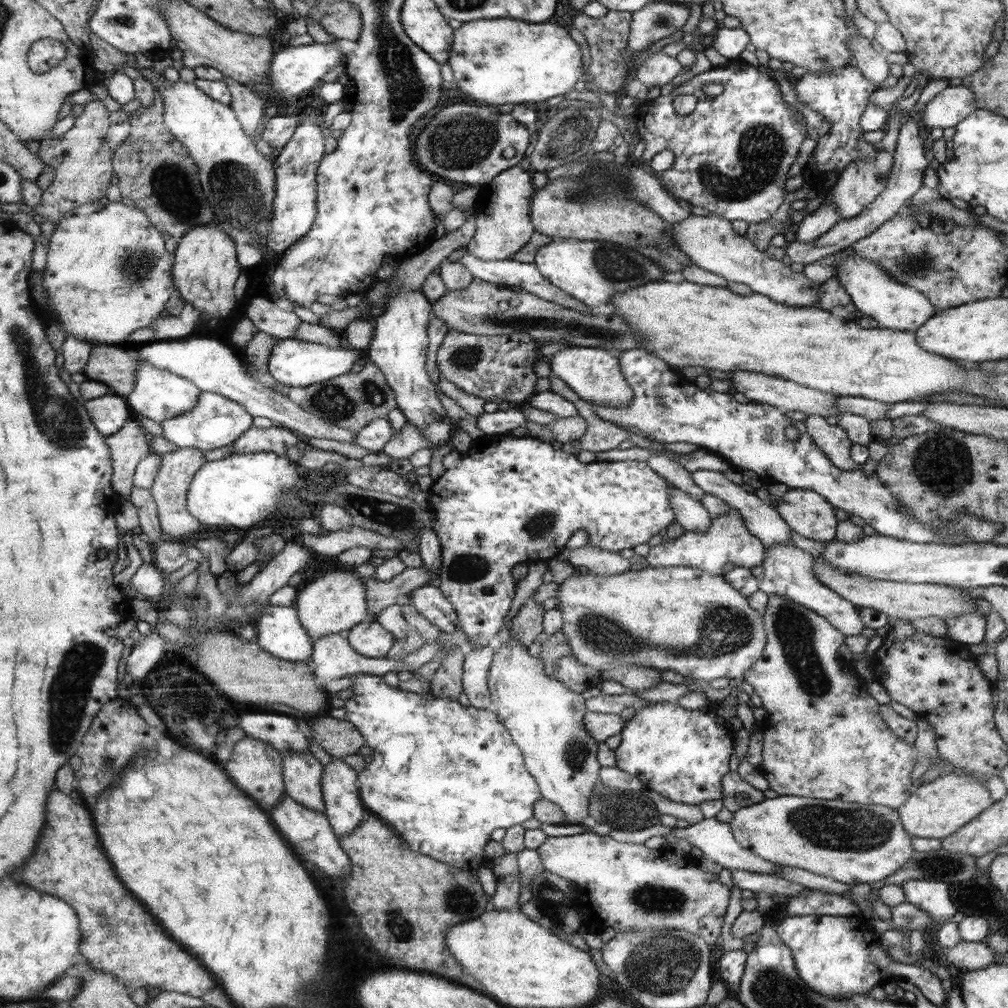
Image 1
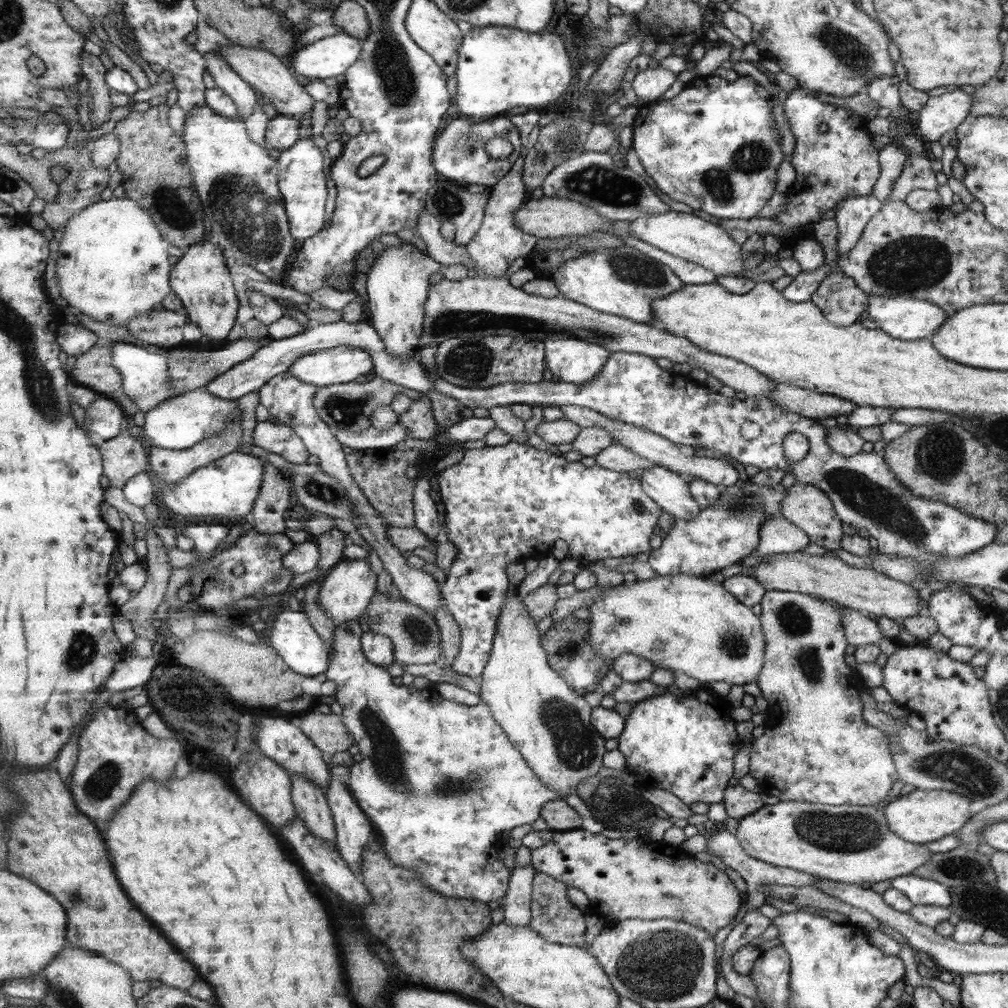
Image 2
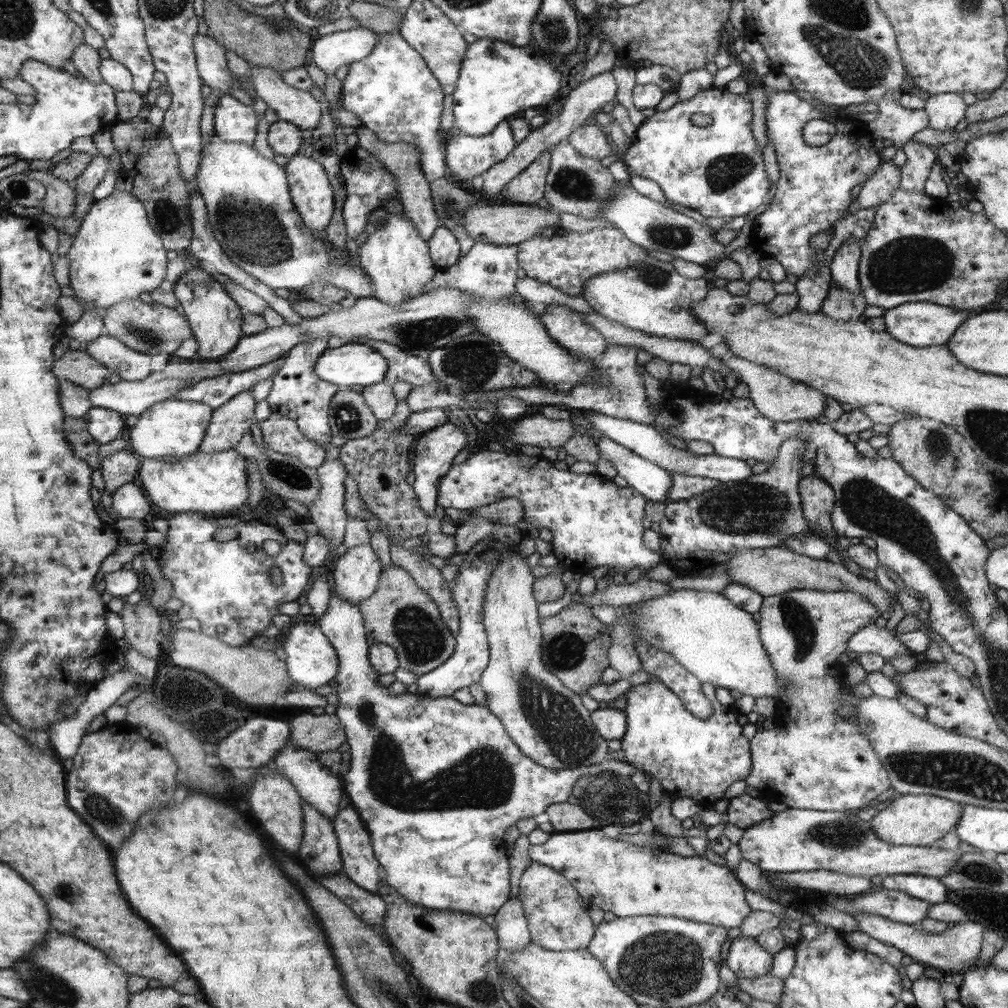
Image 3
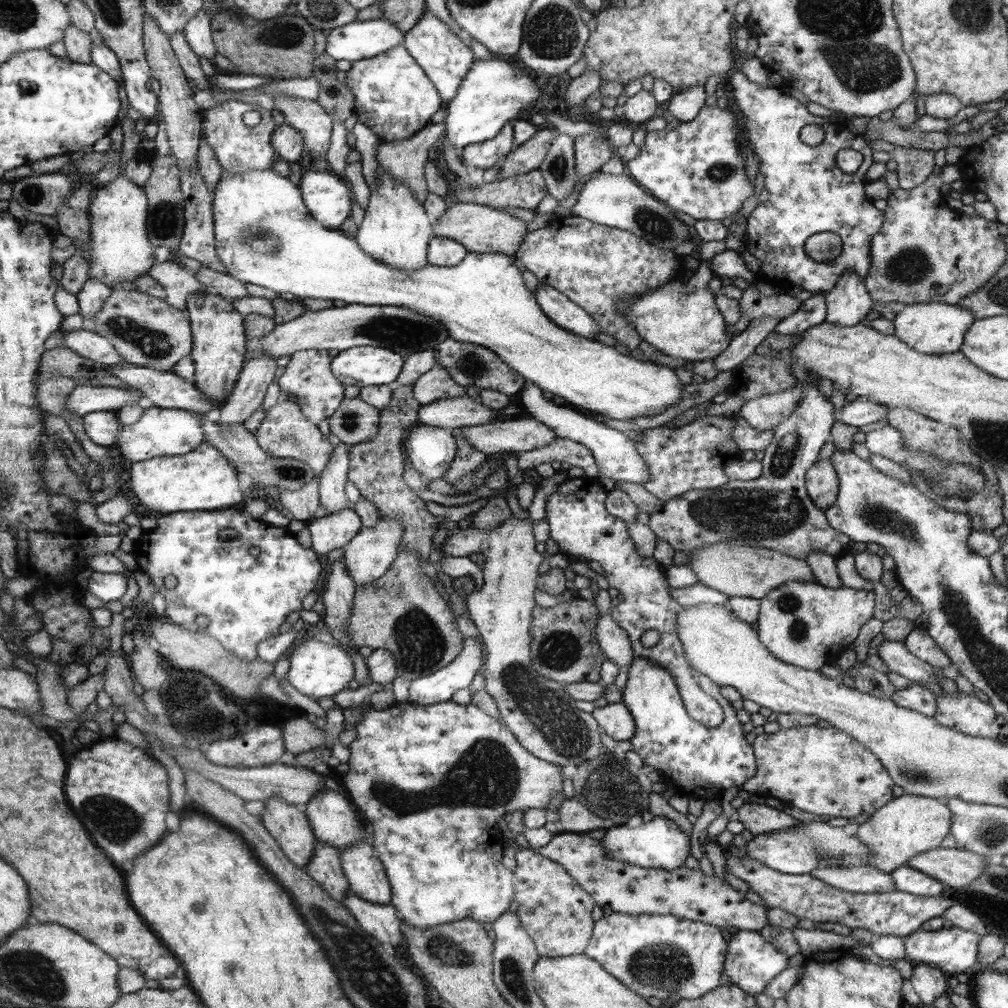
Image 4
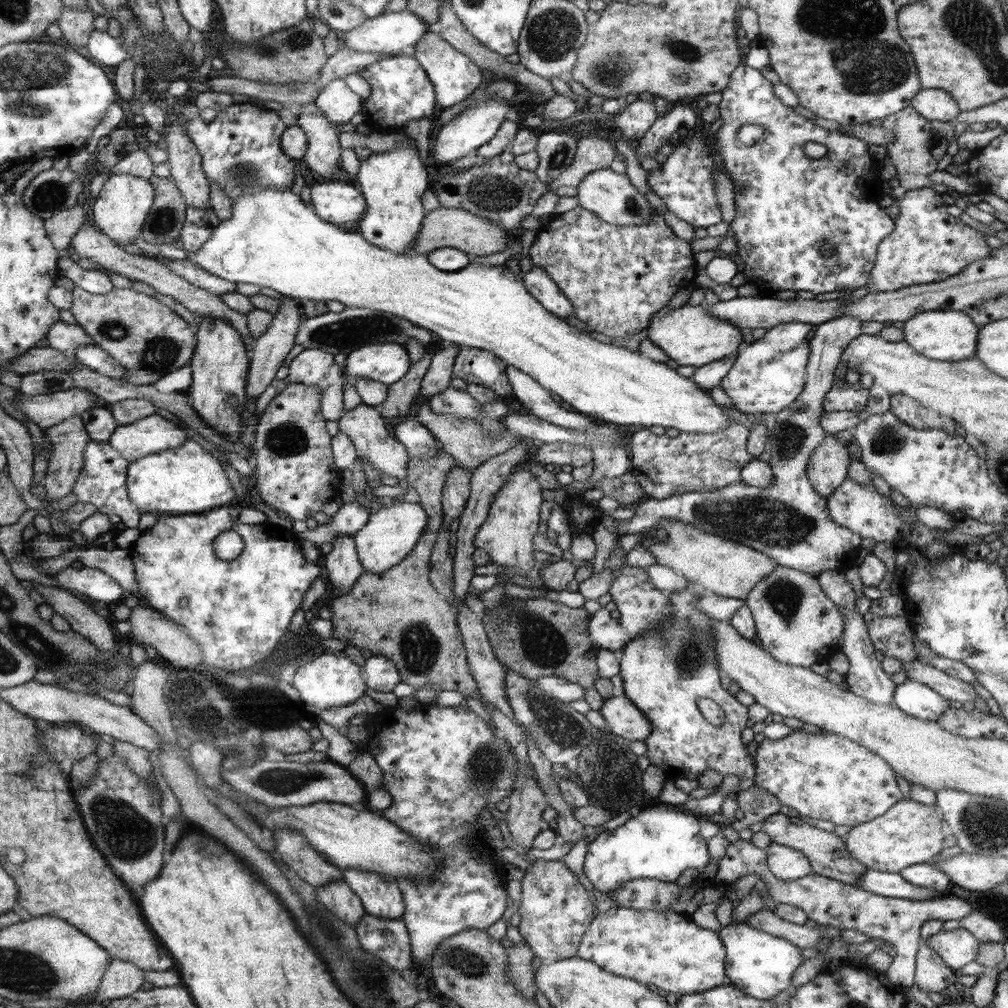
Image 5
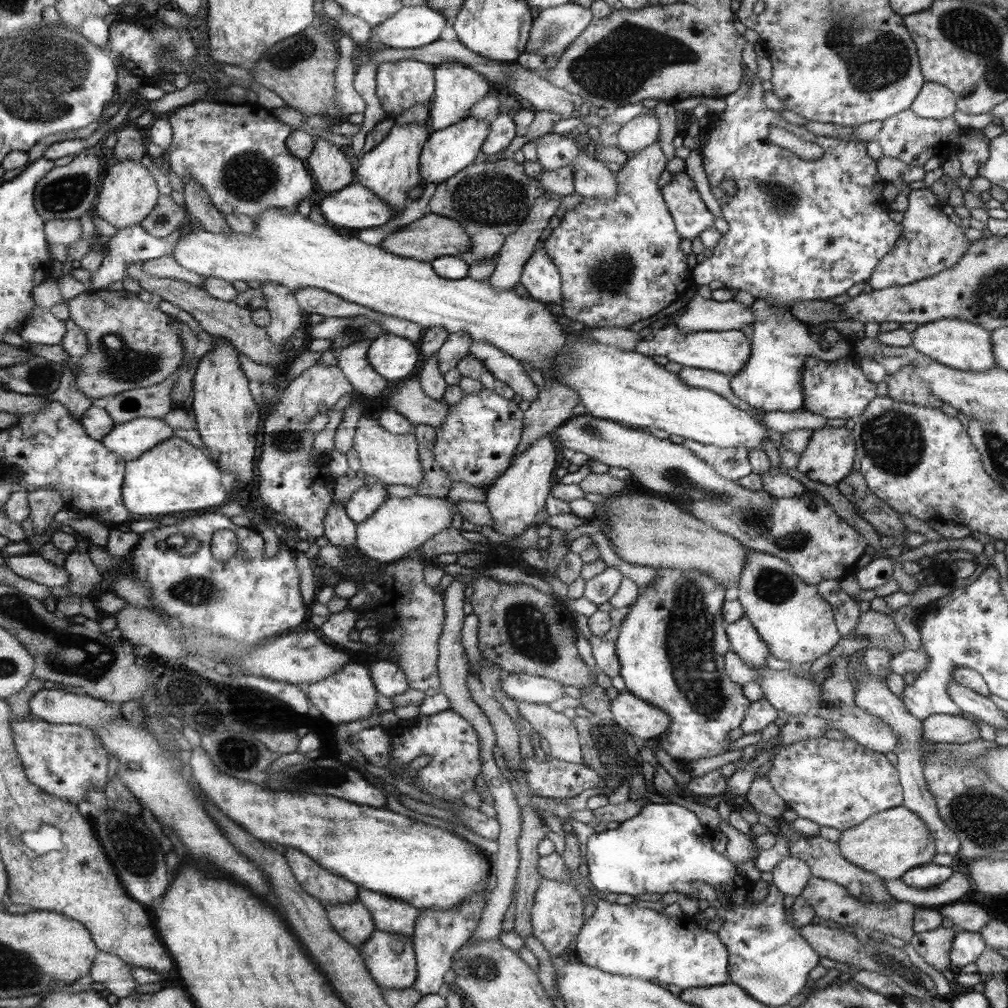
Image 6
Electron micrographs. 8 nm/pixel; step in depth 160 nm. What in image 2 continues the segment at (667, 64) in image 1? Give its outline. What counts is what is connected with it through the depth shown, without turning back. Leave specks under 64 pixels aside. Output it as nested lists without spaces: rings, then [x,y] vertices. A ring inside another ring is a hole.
[[[647,68],[644,71],[636,73],[631,82],[634,92],[638,98],[643,98],[644,104],[658,101],[662,94],[676,82],[677,74],[666,68]]]

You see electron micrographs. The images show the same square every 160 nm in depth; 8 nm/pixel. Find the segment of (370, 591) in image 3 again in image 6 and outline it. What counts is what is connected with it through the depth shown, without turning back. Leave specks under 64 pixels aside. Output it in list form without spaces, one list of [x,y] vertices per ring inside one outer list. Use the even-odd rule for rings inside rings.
[[[412,495],[405,498],[389,497],[377,509],[370,518],[357,525],[357,540],[355,549],[370,561],[392,562],[402,559],[411,551],[421,546],[432,536],[442,532],[452,522],[458,522],[459,515],[455,510],[457,502],[450,502],[447,498],[432,498],[431,496]]]

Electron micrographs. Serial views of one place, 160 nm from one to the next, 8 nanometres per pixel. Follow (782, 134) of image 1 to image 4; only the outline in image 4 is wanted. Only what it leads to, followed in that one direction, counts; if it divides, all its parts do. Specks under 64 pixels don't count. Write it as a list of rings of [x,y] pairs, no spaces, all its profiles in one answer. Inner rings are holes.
[[[704,105],[701,111],[690,122],[681,122],[675,128],[666,125],[663,130],[652,130],[646,134],[644,144],[640,146],[640,154],[628,162],[624,162],[627,174],[637,180],[647,192],[661,200],[672,210],[687,214],[696,220],[718,220],[728,218],[744,206],[744,202],[754,196],[756,182],[750,182],[746,172],[746,162],[742,156],[738,122],[734,112],[722,110],[715,106]]]

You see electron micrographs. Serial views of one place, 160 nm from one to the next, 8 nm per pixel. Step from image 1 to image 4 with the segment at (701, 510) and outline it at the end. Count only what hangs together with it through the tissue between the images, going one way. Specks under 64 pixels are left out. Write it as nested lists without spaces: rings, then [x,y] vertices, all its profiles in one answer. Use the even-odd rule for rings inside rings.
[[[533,382],[523,386],[520,392],[520,402],[521,408],[526,410],[532,418],[554,430],[558,437],[585,444],[590,449],[599,466],[599,474],[595,477],[596,480],[600,480],[601,476],[607,476],[617,482],[635,482],[644,485],[644,480],[651,476],[651,472],[633,440],[623,432],[608,428],[601,423],[601,419],[567,404],[558,405],[554,403],[552,398]]]

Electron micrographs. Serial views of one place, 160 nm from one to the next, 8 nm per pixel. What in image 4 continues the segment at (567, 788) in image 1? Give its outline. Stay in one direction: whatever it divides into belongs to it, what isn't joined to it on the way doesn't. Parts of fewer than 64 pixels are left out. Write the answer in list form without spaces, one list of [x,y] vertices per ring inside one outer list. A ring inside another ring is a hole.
[[[528,508],[523,509],[527,513],[526,518],[528,519],[526,520],[524,520],[524,517],[511,516],[508,520],[506,520],[506,522],[503,522],[494,530],[478,530],[477,528],[471,527],[468,527],[467,529],[460,529],[457,534],[445,538],[445,541],[443,542],[443,552],[445,552],[445,554],[448,556],[453,557],[468,557],[473,552],[481,552],[486,557],[484,566],[482,568],[483,583],[480,586],[477,586],[473,593],[468,593],[468,595],[466,595],[465,603],[467,606],[467,612],[470,614],[470,619],[472,619],[472,622],[476,625],[476,628],[478,628],[479,638],[484,644],[484,652],[486,653],[484,656],[484,689],[496,702],[501,722],[504,722],[504,724],[509,727],[511,731],[513,731],[518,739],[518,742],[520,742],[521,745],[530,752],[530,754],[536,755],[537,758],[540,758],[544,762],[553,763],[554,765],[560,767],[566,767],[568,765],[576,765],[576,767],[578,767],[585,761],[590,761],[600,757],[600,755],[604,755],[606,750],[600,741],[600,732],[598,731],[599,724],[592,714],[581,711],[580,708],[576,706],[577,700],[570,698],[560,683],[549,680],[548,678],[544,678],[544,676],[542,676],[538,670],[534,669],[533,656],[530,652],[530,643],[532,643],[533,638],[533,634],[530,634],[530,623],[533,622],[533,610],[537,608],[536,602],[534,602],[534,592],[536,592],[536,580],[539,580],[538,576],[540,576],[538,568],[540,568],[540,564],[544,562],[544,556],[542,556],[542,553],[538,553],[536,550],[534,550],[534,544],[536,544],[536,540],[534,540],[534,534],[532,534],[532,520],[528,514]]]

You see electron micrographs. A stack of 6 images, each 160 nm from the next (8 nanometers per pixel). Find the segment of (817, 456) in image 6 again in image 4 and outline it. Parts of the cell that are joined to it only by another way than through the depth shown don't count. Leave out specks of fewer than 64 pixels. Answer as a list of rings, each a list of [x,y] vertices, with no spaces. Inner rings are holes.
[[[830,459],[818,460],[805,474],[805,487],[813,503],[826,512],[837,499],[839,480]]]

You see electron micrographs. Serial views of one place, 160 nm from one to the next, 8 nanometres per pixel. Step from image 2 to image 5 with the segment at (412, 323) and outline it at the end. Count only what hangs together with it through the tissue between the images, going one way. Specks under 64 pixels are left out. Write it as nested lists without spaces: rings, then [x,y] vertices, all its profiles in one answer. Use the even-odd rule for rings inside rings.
[[[405,137],[392,151],[372,153],[368,159],[361,162],[358,175],[353,183],[361,187],[362,194],[366,198],[366,207],[369,208],[366,218],[362,218],[362,222],[358,224],[358,233],[362,235],[362,238],[365,238],[366,242],[373,243],[374,246],[382,250],[389,250],[394,254],[414,254],[413,242],[417,240],[423,226],[422,222],[425,221],[427,214],[422,206],[422,195],[430,186],[430,182],[428,182],[429,174],[426,171],[426,164],[422,163],[416,144],[410,147],[407,140],[405,143],[403,139]]]

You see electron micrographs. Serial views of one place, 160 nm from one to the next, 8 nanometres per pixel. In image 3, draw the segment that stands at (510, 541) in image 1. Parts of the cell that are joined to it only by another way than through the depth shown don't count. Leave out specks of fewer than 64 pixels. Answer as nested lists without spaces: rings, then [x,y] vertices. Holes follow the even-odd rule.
[[[483,448],[478,452],[472,452],[469,454],[468,458],[461,464],[453,464],[450,467],[450,470],[446,473],[446,476],[443,476],[439,482],[439,492],[440,494],[437,497],[438,504],[444,508],[451,507],[458,508],[458,510],[464,510],[464,512],[470,512],[470,510],[476,510],[476,508],[480,508],[480,506],[488,506],[488,504],[492,504],[492,502],[496,502],[496,500],[500,500],[501,498],[518,498],[520,502],[522,502],[522,506],[524,508],[524,520],[532,526],[532,528],[536,528],[536,530],[540,530],[540,528],[548,528],[548,530],[552,531],[554,535],[554,539],[552,539],[552,548],[553,552],[556,555],[556,558],[562,564],[564,570],[568,569],[577,574],[590,573],[593,569],[598,568],[598,566],[603,569],[613,569],[616,572],[619,571],[616,567],[609,566],[620,566],[620,570],[622,570],[623,574],[632,568],[640,568],[642,570],[642,576],[647,570],[650,568],[654,568],[654,566],[658,565],[661,562],[661,554],[659,552],[654,552],[654,550],[650,550],[643,543],[643,534],[644,534],[644,524],[642,520],[645,517],[645,506],[647,503],[647,498],[640,494],[633,486],[618,486],[611,479],[607,479],[602,475],[598,475],[596,472],[590,474],[578,474],[576,472],[570,471],[570,469],[559,470],[556,468],[554,463],[548,459],[543,458],[539,454],[529,455],[524,454],[522,451],[515,450],[506,450],[503,452],[490,451],[488,448]],[[482,557],[472,558],[472,562],[462,562],[459,565],[456,579],[452,585],[453,601],[458,609],[459,630],[457,635],[457,646],[453,657],[450,657],[438,668],[418,676],[416,684],[418,689],[416,694],[431,697],[452,697],[456,690],[470,687],[481,681],[482,673],[489,667],[488,635],[486,634],[485,624],[482,622],[483,606],[485,606],[484,594],[488,580],[492,578],[494,564],[486,562]]]

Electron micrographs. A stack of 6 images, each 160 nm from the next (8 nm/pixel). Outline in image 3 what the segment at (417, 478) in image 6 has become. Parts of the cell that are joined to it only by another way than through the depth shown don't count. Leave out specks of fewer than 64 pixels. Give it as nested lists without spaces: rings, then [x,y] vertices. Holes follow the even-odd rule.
[[[340,388],[329,404],[329,426],[334,435],[362,438],[380,426],[360,389]]]

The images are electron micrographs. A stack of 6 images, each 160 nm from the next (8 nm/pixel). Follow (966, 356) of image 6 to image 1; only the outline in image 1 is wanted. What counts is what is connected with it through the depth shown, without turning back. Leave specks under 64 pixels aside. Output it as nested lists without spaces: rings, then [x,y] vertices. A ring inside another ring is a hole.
[[[846,255],[836,268],[836,281],[844,287],[850,295],[854,306],[864,315],[878,321],[880,328],[899,331],[915,332],[926,319],[932,318],[936,308],[926,298],[925,294],[904,286],[898,280],[888,276],[880,265],[873,263],[866,257],[851,257]]]

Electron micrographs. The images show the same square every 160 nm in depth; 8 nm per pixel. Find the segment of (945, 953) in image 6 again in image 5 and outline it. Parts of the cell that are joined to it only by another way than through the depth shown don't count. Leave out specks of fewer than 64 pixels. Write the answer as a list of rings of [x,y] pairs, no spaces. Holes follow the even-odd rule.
[[[922,941],[917,952],[913,986],[917,986],[923,992],[945,994],[946,988],[955,984],[957,980],[958,975],[944,964],[939,953]]]

